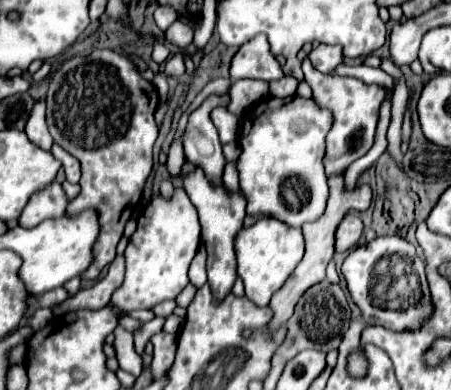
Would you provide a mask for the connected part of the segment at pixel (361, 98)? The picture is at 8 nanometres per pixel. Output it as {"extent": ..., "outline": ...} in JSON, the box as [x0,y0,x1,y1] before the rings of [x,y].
{"extent":[303,58,385,174],"outline":[[[305,58],[303,60],[303,74],[305,74],[305,82],[313,88],[313,100],[317,106],[325,106],[327,110],[331,110],[333,114],[333,124],[331,130],[327,134],[327,156],[323,158],[323,166],[325,166],[325,174],[337,174],[343,172],[351,162],[355,162],[357,158],[365,156],[367,150],[373,146],[373,138],[375,138],[375,126],[377,126],[377,118],[379,118],[379,106],[385,98],[385,88],[377,86],[377,84],[365,84],[357,78],[351,76],[331,76],[331,74],[319,74],[313,66],[311,60]]]}

